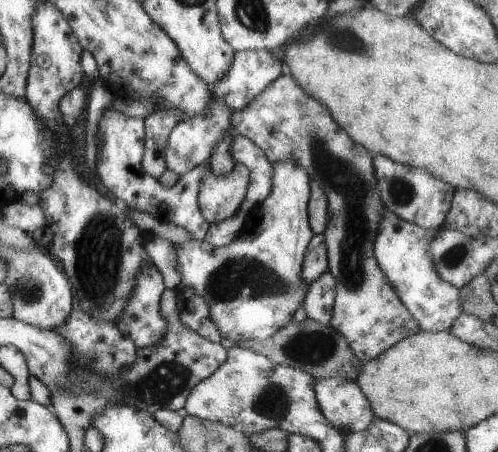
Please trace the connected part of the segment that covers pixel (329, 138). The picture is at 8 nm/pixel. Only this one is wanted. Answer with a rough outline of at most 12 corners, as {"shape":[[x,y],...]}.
{"shape":[[287,70],[233,132],[328,198],[330,325],[363,361],[421,330],[375,256],[373,154]]}

